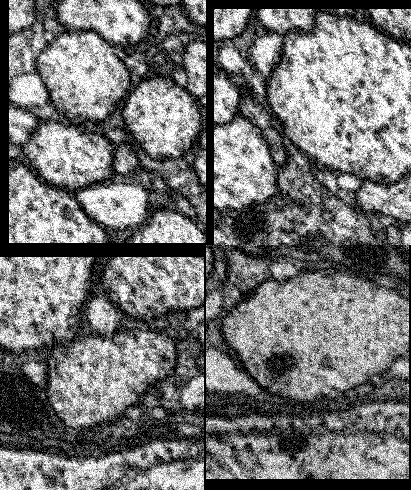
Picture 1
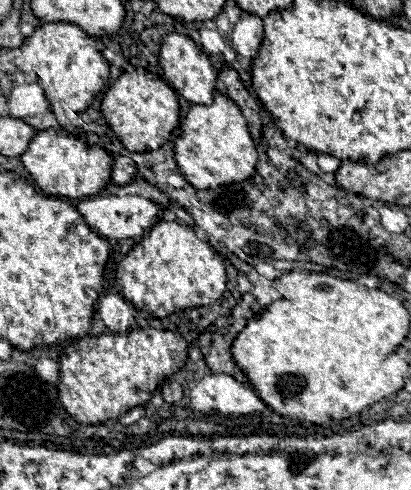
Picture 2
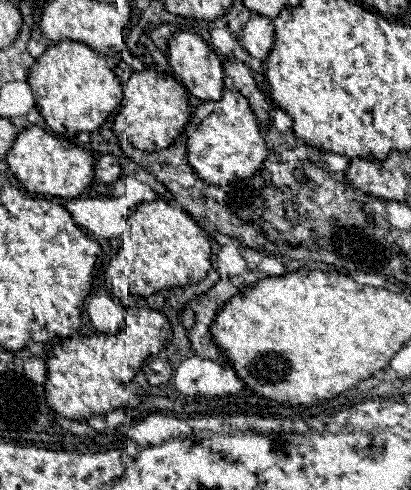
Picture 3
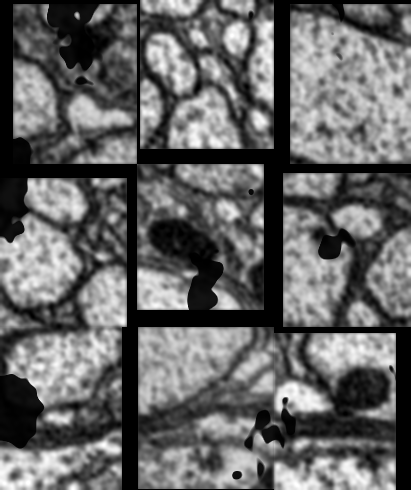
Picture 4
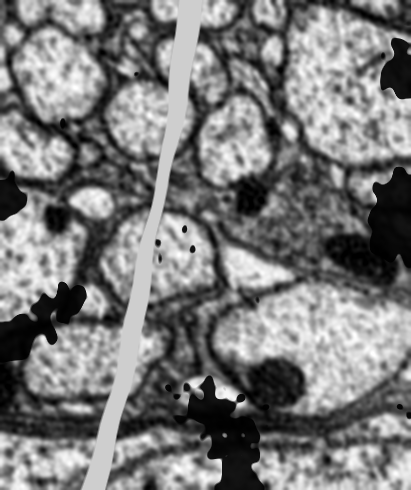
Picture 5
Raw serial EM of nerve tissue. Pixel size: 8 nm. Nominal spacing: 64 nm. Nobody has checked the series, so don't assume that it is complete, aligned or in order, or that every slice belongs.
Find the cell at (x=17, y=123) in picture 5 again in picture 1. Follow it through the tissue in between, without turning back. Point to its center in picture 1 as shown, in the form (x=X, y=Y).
(x=65, y=156)

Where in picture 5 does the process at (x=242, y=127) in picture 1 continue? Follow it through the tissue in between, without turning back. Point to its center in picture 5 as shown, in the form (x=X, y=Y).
(x=234, y=144)

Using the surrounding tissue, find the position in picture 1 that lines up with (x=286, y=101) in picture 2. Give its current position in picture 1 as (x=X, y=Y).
(x=306, y=120)

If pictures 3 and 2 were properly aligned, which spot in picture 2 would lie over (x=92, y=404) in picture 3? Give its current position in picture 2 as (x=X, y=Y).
(x=103, y=404)

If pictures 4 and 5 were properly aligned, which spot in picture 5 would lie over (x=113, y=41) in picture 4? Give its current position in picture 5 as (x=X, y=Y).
(x=272, y=199)

